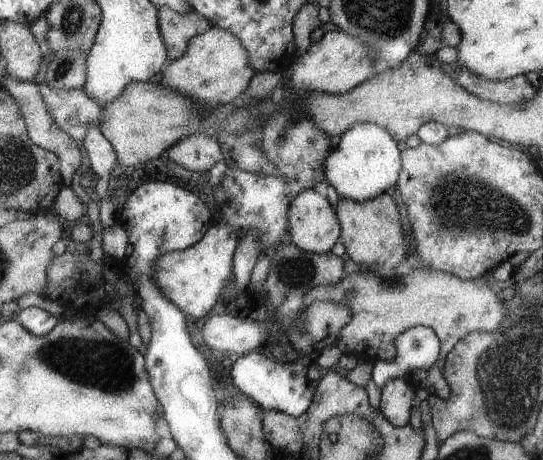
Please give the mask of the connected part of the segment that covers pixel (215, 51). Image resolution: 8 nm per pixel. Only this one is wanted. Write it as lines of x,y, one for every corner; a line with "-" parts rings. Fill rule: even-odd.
211,25
206,32
190,40
187,51
179,59
170,61
163,72
161,84
179,93
186,93
195,100
195,103
200,103
205,109
213,109
233,102
242,95
255,74
255,70
249,64
249,52
241,40
232,31

